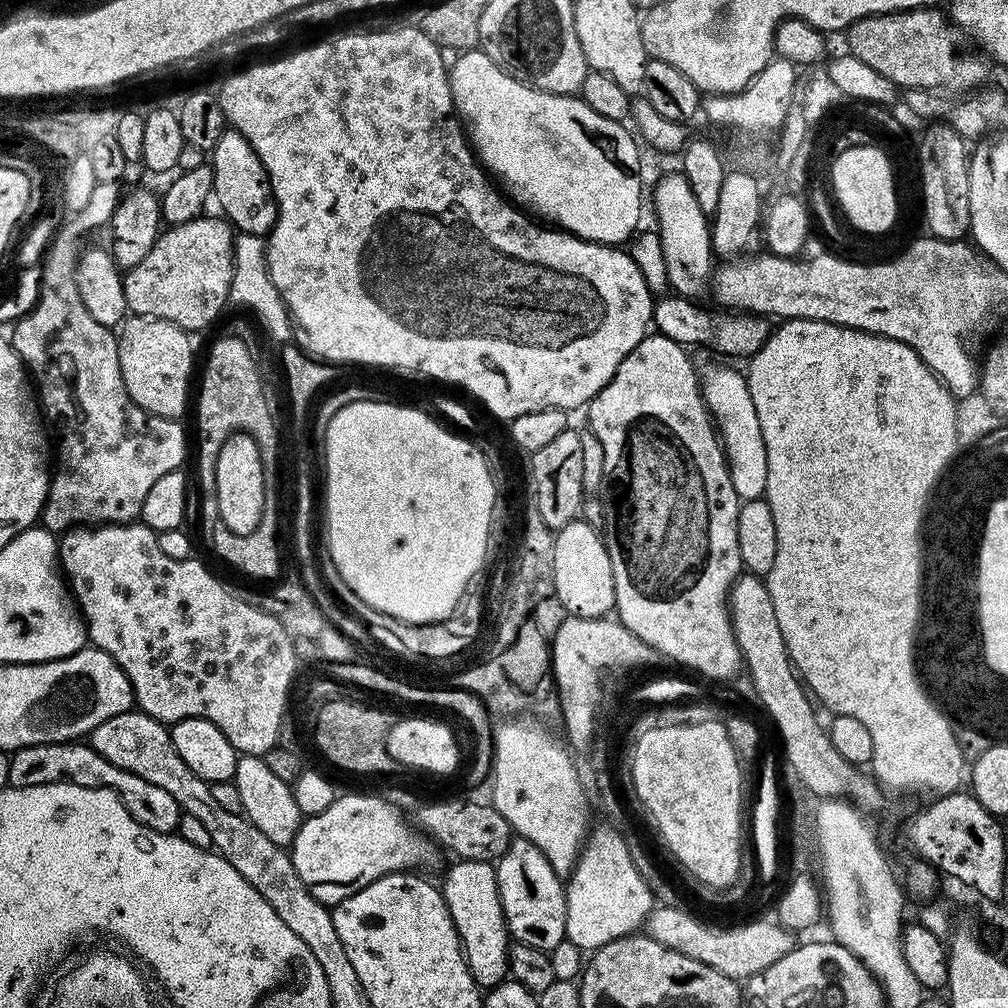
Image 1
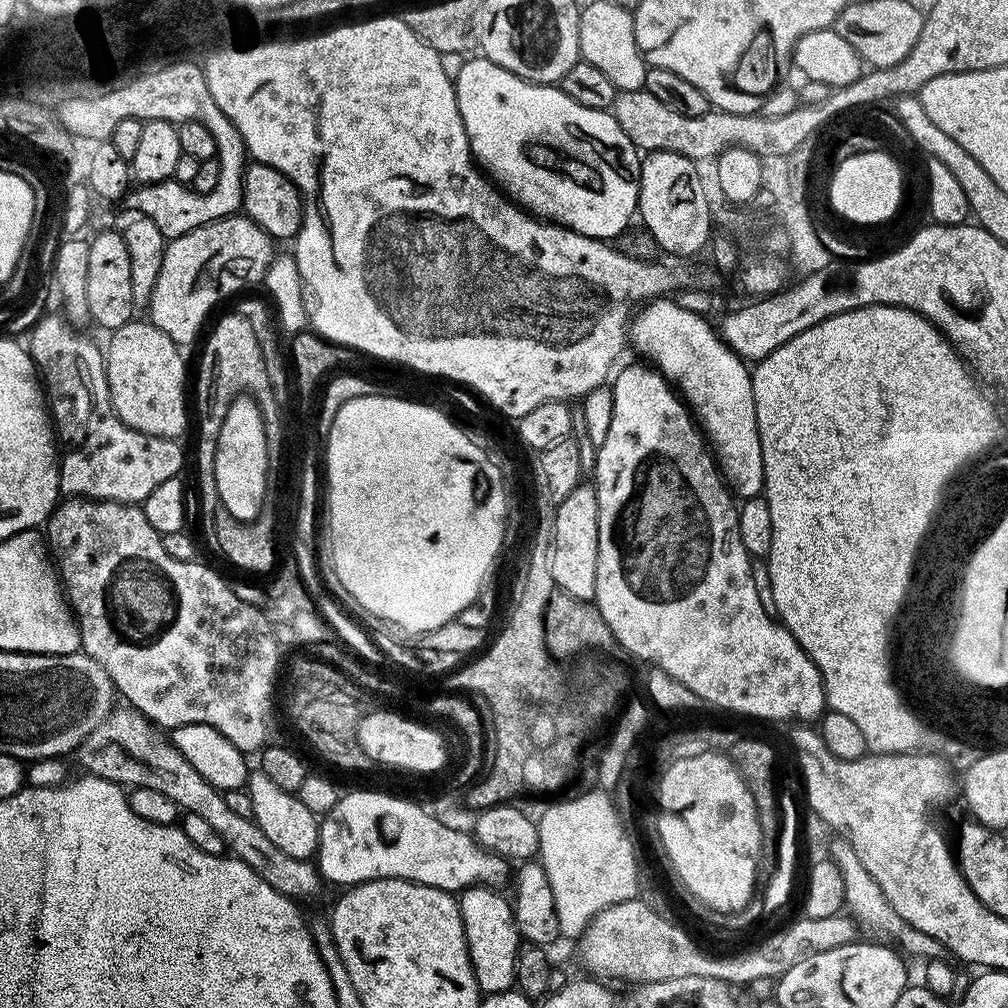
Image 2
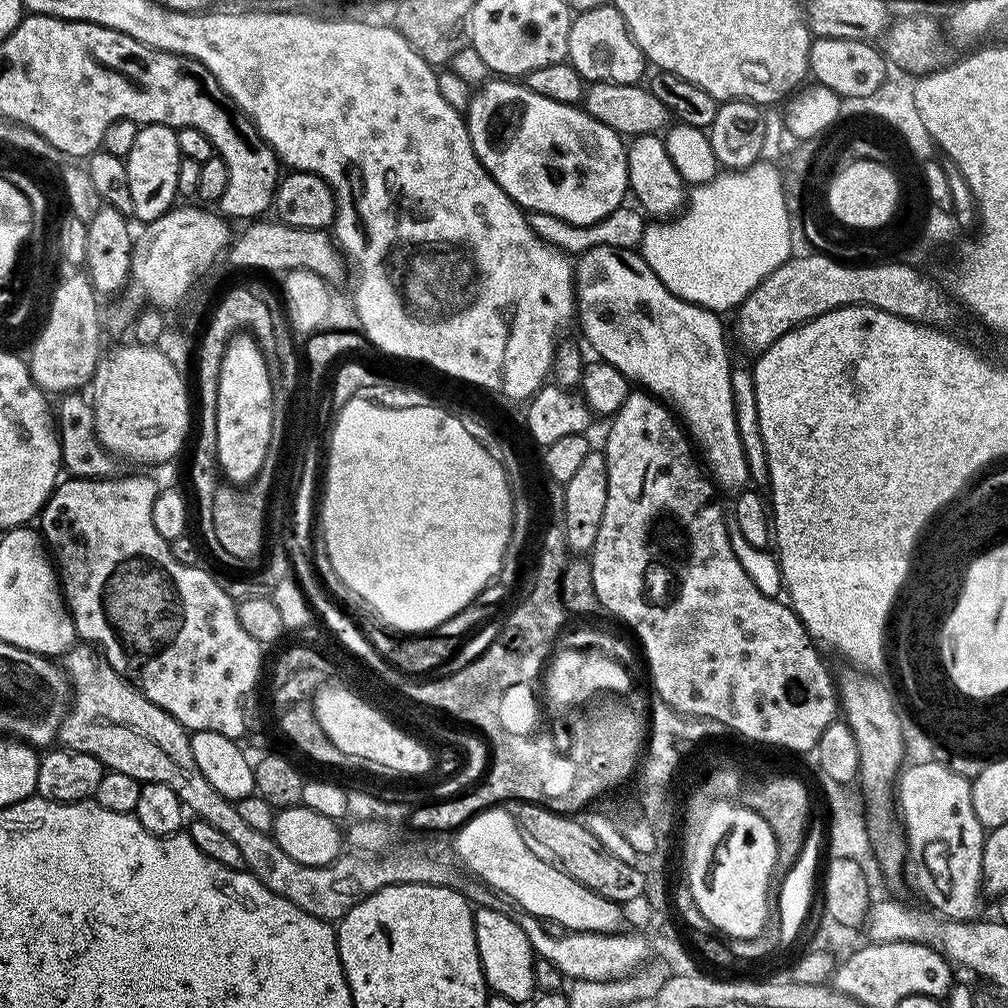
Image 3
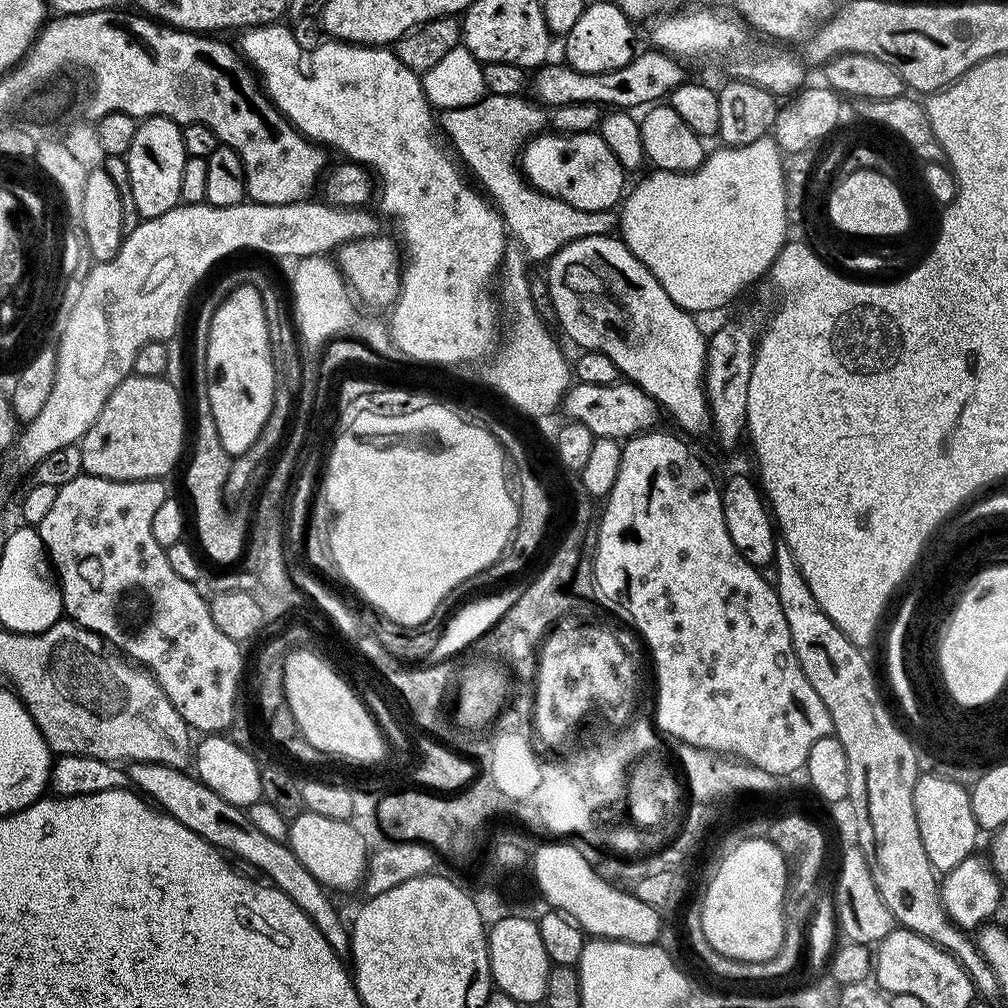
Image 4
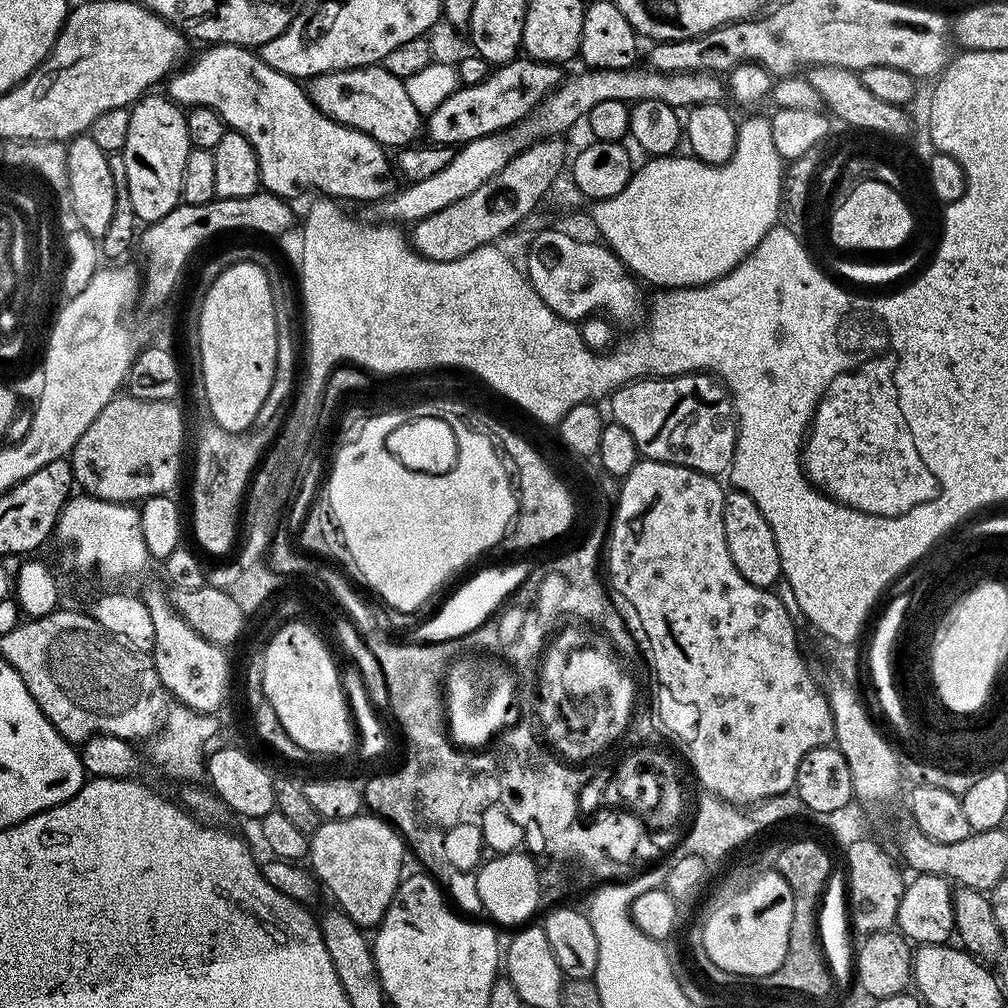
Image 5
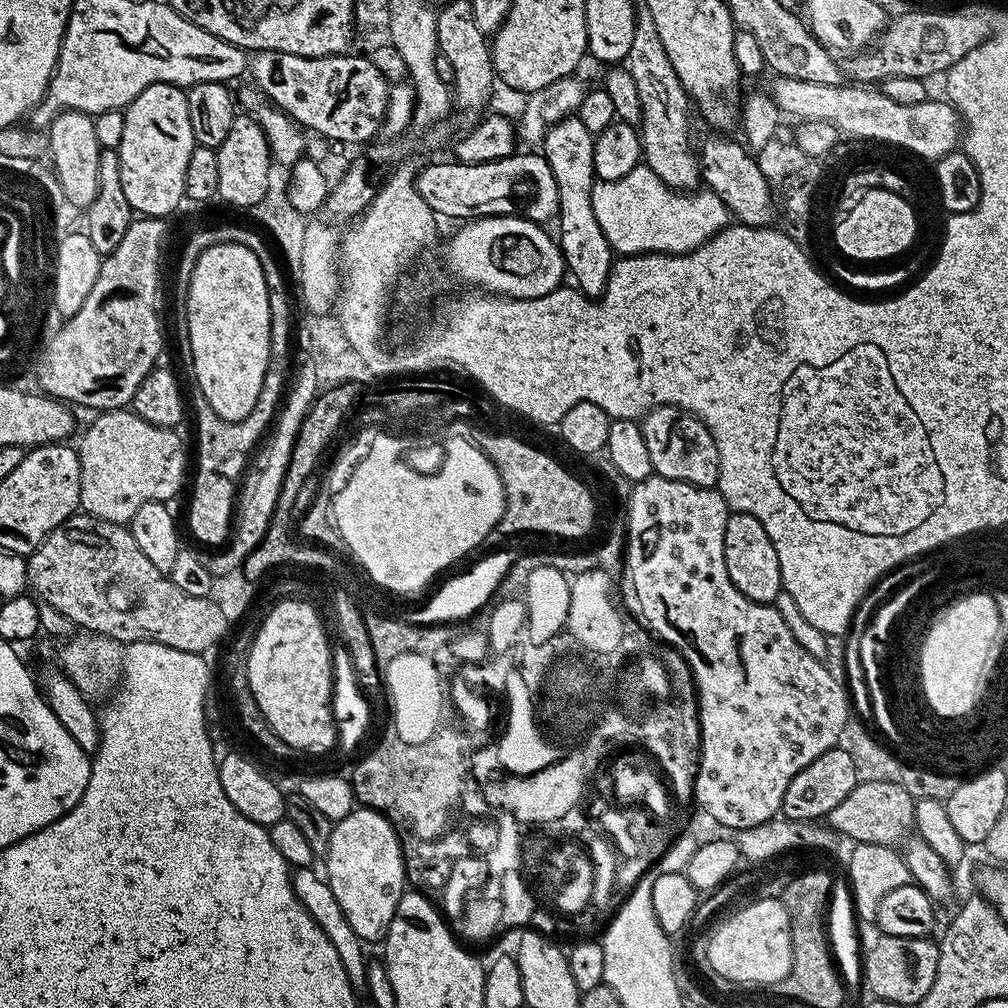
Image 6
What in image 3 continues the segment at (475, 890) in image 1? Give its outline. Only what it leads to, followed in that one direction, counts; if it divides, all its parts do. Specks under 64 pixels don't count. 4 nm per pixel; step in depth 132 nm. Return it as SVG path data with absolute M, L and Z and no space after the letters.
M477 907L474 912L476 945L480 955L480 965L484 971L485 985L495 995L505 996L518 1006L524 1006L533 999L536 987L536 961L530 938L515 915L507 916L499 907Z

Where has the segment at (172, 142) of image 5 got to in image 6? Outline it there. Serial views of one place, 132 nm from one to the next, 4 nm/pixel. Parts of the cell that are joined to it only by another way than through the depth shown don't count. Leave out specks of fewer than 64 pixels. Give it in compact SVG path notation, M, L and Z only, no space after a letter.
M151 84L123 109L126 127L118 149L122 190L133 213L141 217L168 218L185 199L186 165L197 146L194 130L190 130L187 97L187 91L176 84Z

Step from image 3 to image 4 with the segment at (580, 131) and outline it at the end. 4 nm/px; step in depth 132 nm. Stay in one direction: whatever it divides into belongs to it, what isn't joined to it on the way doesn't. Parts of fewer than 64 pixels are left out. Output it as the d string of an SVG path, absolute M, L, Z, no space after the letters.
M599 131L570 132L567 134L537 134L522 148L522 172L529 185L546 195L557 196L572 206L584 211L606 211L615 209L625 195L624 176L626 169L614 158L610 146L600 136Z

